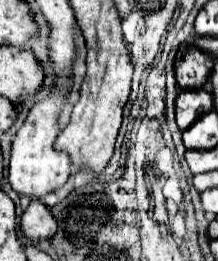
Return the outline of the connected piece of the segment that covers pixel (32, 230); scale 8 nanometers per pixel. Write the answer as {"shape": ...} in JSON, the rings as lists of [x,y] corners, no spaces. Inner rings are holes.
{"shape":[[[35,200],[21,216],[21,230],[31,242],[37,244],[41,240],[49,240],[55,236],[57,222],[45,204]]]}

